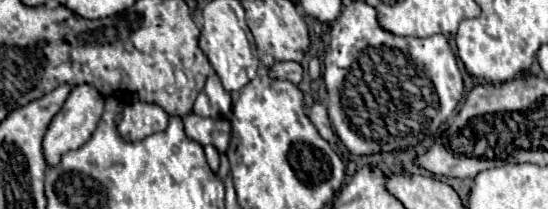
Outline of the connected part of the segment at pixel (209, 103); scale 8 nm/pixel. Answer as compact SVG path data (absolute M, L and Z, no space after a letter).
M212 72L206 80L204 90L198 94L194 102L194 112L198 116L210 116L210 118L220 118L226 116L232 108L232 96L224 90L220 78L216 72Z

